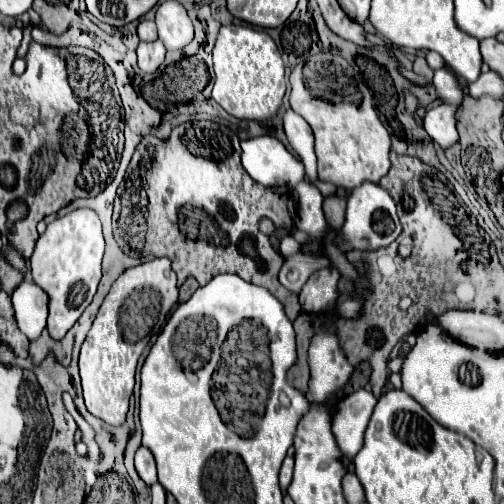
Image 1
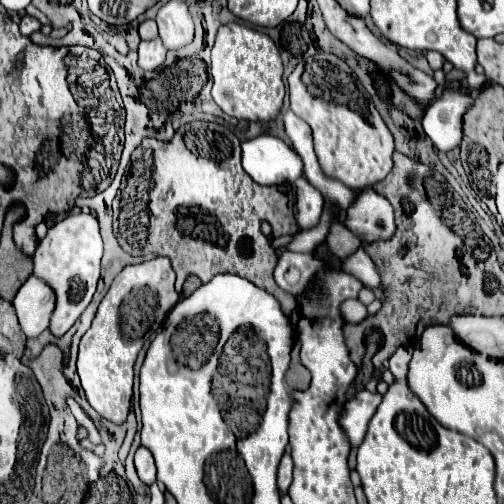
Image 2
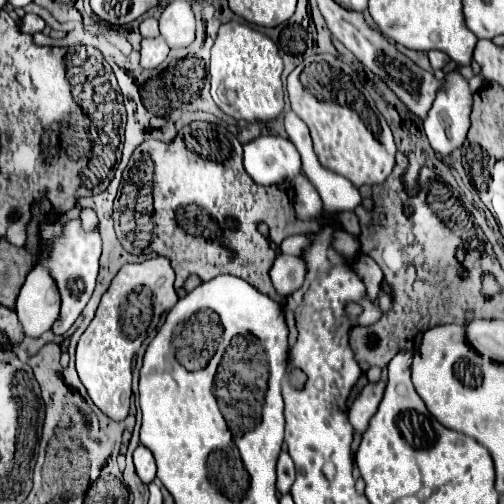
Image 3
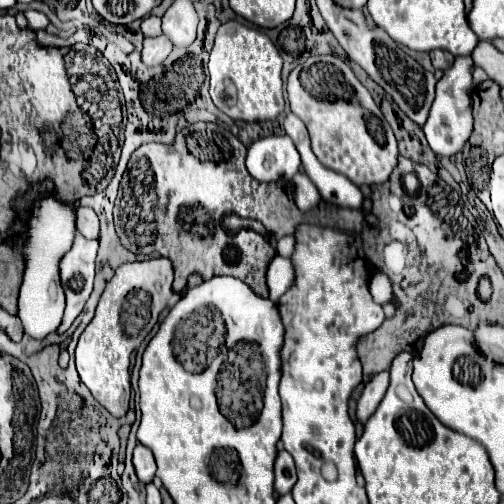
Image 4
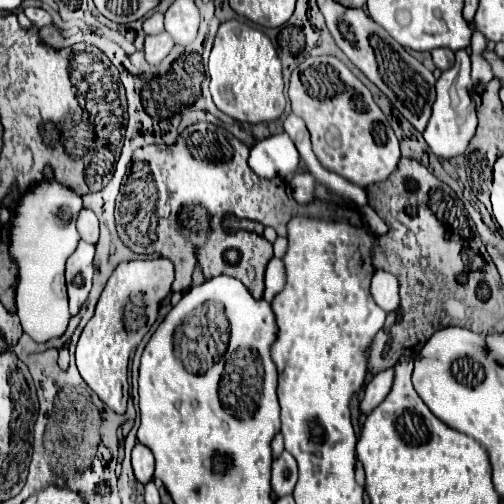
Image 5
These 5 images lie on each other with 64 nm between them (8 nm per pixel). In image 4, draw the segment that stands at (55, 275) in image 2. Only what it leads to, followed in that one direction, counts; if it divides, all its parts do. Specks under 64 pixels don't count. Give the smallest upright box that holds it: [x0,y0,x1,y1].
[58,232,98,334]

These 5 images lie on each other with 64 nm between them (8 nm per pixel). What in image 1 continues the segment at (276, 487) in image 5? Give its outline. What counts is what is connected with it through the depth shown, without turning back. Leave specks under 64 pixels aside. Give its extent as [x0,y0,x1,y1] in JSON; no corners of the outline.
[280,454,294,490]

